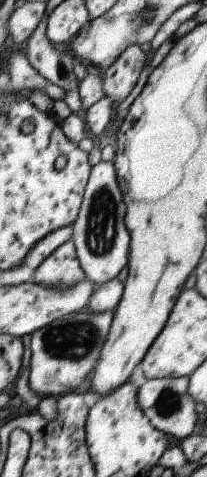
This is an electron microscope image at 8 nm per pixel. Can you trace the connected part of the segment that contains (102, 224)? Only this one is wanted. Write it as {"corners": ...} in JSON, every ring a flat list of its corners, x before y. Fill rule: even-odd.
{"corners":[[100,160,90,167,71,239,86,279,95,287,111,281,127,265,130,237,124,226,125,204,116,180,113,162]]}

